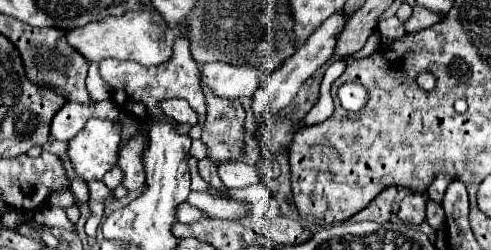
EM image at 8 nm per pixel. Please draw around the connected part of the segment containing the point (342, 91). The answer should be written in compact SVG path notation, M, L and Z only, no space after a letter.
M346 83L346 87L338 89L338 99L348 111L358 111L366 103L366 89L358 83Z

